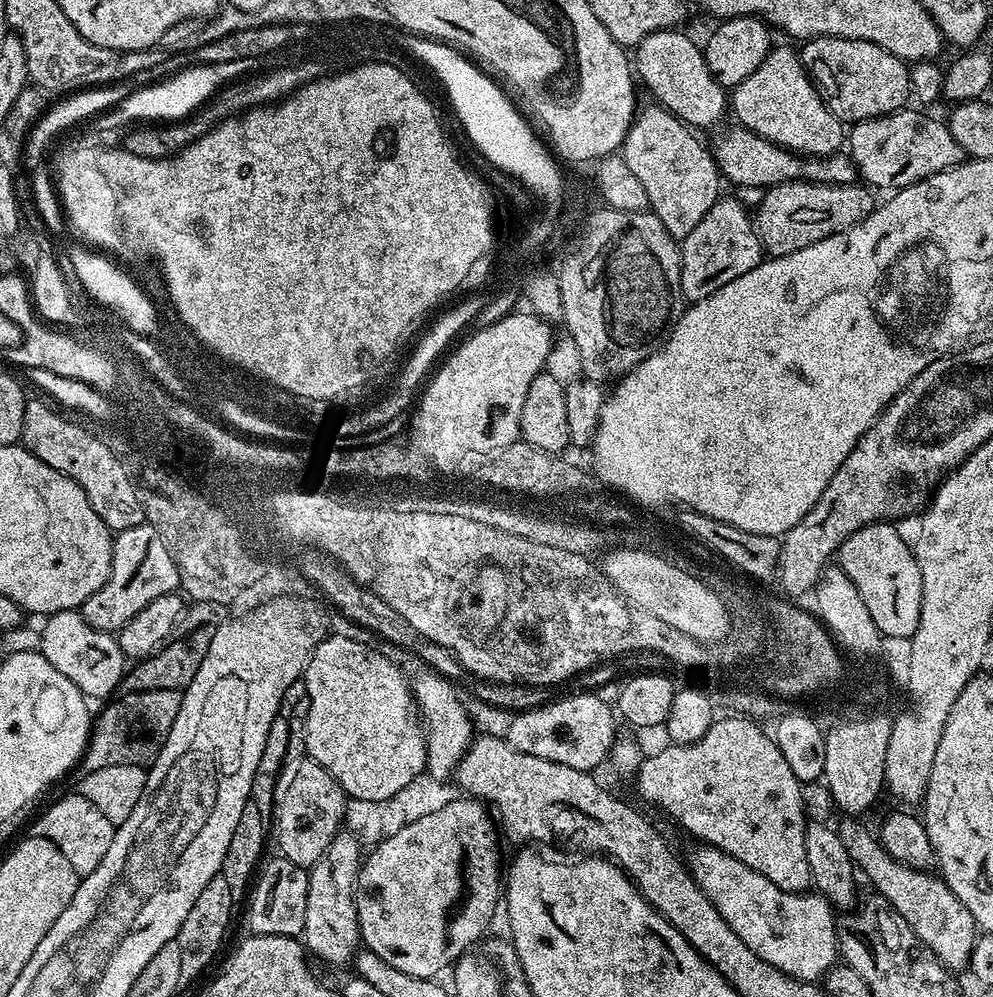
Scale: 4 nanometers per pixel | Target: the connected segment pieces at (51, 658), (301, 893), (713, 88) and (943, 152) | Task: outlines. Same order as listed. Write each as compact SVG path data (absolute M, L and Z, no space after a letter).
M64 608L60 612L53 612L47 617L44 628L39 629L39 651L58 670L58 674L66 674L74 686L86 698L92 696L108 696L117 691L121 680L126 673L126 657L117 637L111 632L94 630L90 622L79 610Z
M279 854L259 869L250 892L252 905L248 908L248 929L254 936L299 937L306 926L306 890L308 873Z
M667 28L650 34L641 44L635 45L634 72L639 83L644 83L652 91L656 99L653 101L659 107L667 108L693 129L712 128L723 118L724 112L726 116L730 100L724 87L716 81L714 74L710 74L701 45L696 45L680 31L684 30Z
M905 106L898 112L876 116L872 120L859 120L851 125L846 136L846 152L852 157L859 179L865 185L873 189L899 190L950 170L965 159L964 151L958 142L954 142L954 134L950 134L947 123L927 116L924 113L927 111L918 111L922 112Z

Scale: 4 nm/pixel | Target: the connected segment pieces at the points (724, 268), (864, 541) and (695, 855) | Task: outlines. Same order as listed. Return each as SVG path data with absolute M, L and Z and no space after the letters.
M728 194L721 195L719 200L710 206L706 218L686 234L680 244L680 261L682 262L682 294L685 301L704 300L710 294L722 290L726 282L742 278L746 270L754 270L762 259L760 236L756 232L754 216L744 209L740 200Z
M892 522L867 524L850 534L842 542L838 553L838 566L858 586L858 594L862 594L862 602L866 610L870 610L870 618L874 618L874 626L878 626L881 637L893 636L896 640L907 641L918 630L918 622L922 614L922 570L918 570L916 554L911 543L900 537L900 532Z
M701 843L700 848L692 852L692 857L687 857L686 867L692 873L692 878L697 886L706 894L706 898L726 918L726 926L758 954L770 966L782 970L788 976L799 980L819 981L827 974L838 960L838 916L833 905L829 904L819 894L805 894L802 892L787 892L779 889L768 878L762 878L757 870L750 870L738 858L726 854L721 848L713 848L710 844Z

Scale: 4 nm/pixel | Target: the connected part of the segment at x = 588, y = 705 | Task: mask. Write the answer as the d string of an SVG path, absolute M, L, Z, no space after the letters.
M568 696L565 700L556 698L541 708L517 712L511 719L506 731L510 746L522 754L534 754L534 758L546 758L562 766L574 766L574 770L583 772L592 772L603 760L605 763L609 759L617 735L618 720L613 705L596 696Z

